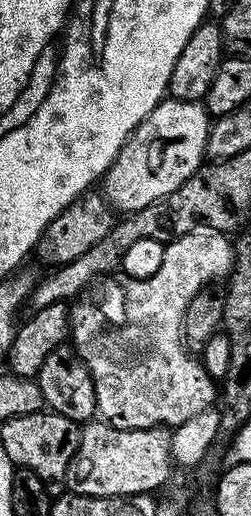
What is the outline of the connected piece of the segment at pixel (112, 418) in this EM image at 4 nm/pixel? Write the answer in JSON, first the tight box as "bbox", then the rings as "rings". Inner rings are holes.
{"bbox":[71,230,235,430],"rings":[[[192,230],[173,239],[163,252],[163,264],[159,272],[146,278],[106,276],[93,282],[89,289],[82,290],[71,306],[71,345],[87,364],[91,380],[95,384],[97,414],[114,428],[142,430],[164,426],[175,428],[191,416],[210,409],[218,401],[219,386],[207,372],[200,357],[185,349],[181,340],[183,312],[187,301],[185,282],[213,284],[216,278],[224,279],[232,271],[235,261],[235,246],[224,233],[216,230]]]}

